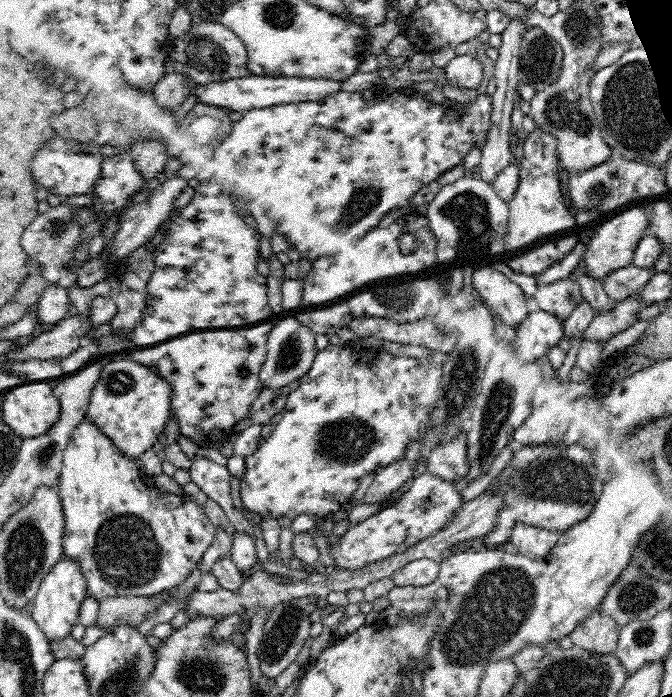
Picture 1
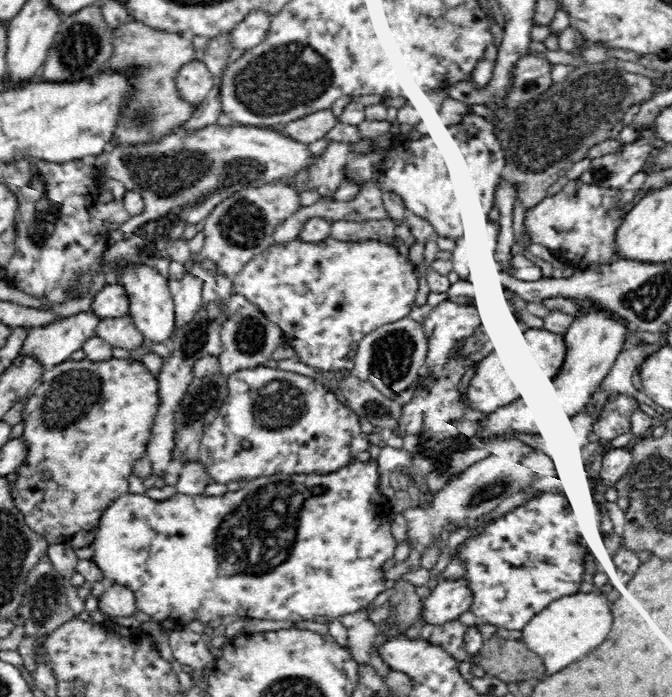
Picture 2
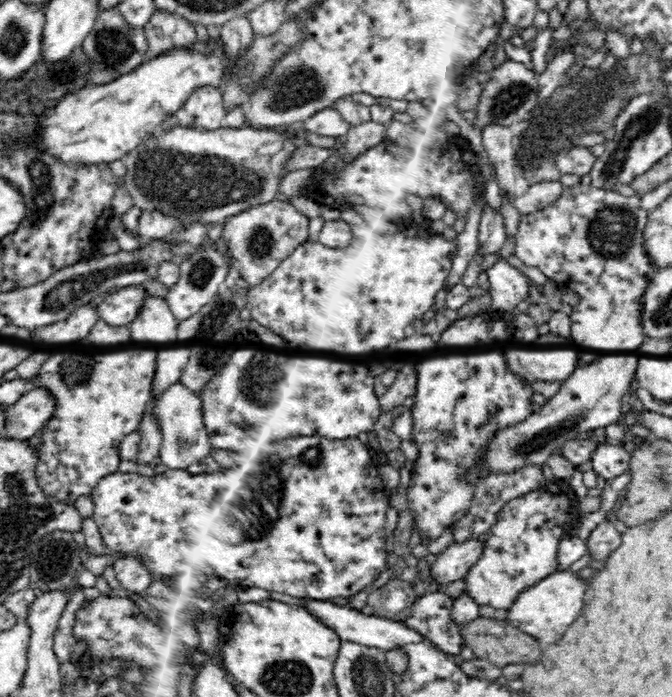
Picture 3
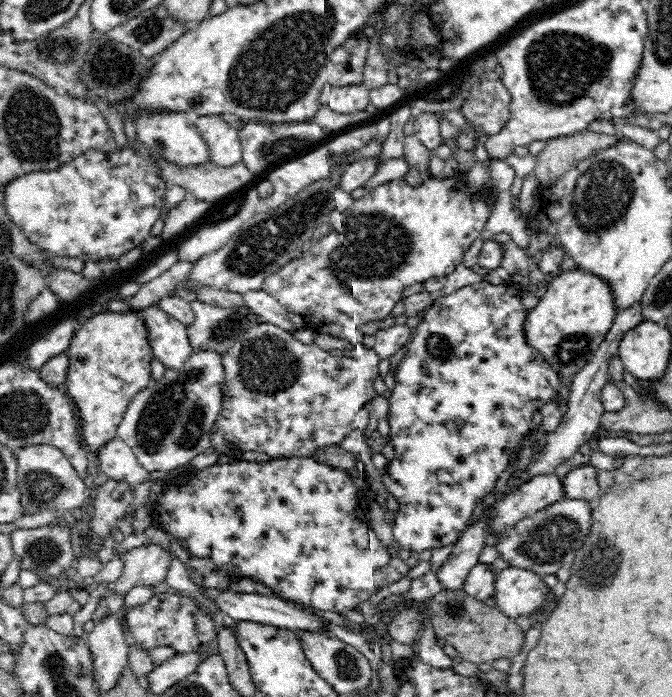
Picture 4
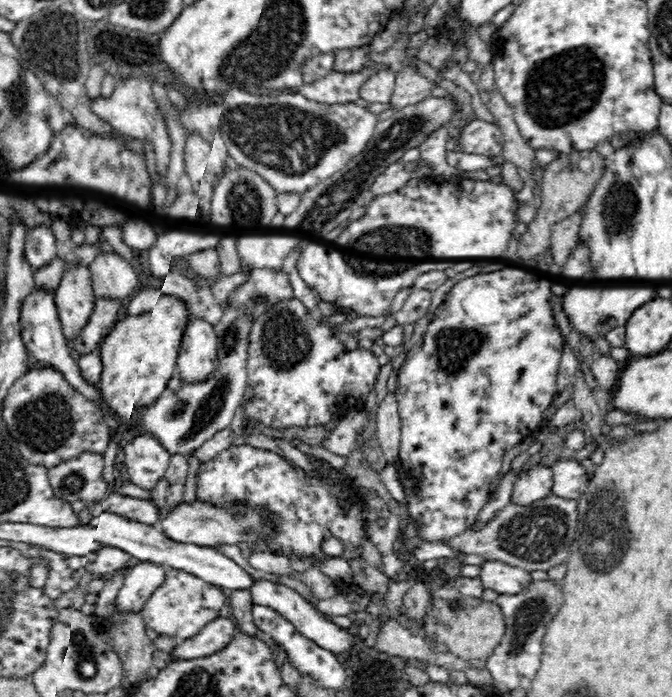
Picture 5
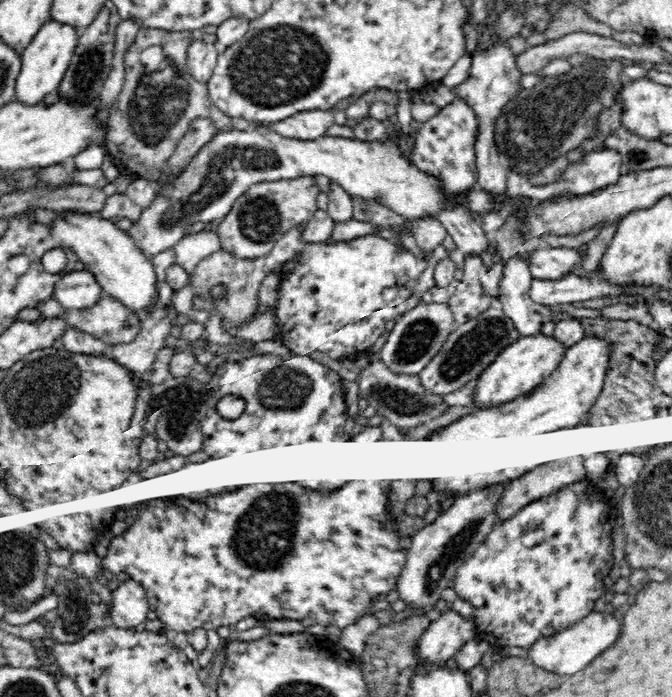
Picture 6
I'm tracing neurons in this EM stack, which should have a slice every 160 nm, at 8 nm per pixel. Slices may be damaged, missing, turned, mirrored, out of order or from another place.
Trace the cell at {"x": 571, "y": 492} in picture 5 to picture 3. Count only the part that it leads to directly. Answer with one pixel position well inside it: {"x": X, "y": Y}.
{"x": 612, "y": 460}

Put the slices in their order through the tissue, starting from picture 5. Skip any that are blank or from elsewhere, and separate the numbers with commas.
5, 4, 1, 3, 2, 6

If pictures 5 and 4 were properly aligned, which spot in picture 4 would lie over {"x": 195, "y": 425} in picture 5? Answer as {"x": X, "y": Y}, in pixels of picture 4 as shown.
{"x": 175, "y": 438}

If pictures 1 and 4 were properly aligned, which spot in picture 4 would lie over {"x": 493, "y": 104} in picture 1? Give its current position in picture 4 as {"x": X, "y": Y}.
{"x": 112, "y": 532}

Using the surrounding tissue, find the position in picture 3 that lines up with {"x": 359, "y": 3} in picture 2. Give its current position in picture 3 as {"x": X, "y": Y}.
{"x": 372, "y": 11}

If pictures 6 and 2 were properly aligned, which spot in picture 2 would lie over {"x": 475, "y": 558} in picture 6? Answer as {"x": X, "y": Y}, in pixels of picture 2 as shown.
{"x": 466, "y": 545}

